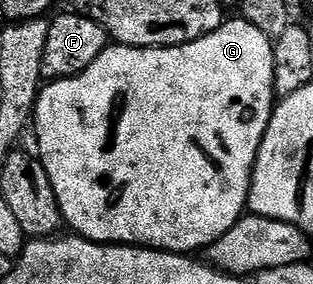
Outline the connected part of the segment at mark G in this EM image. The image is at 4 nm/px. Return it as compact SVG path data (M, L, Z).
M227 19L216 30L171 48L130 48L127 44L111 43L98 55L96 62L89 64L80 74L63 80L50 80L39 91L32 117L32 132L34 128L34 140L38 143L36 159L44 166L48 182L52 182L63 221L67 225L71 224L74 227L71 229L85 240L94 244L154 248L157 252L198 254L209 248L212 242L224 238L224 234L228 234L228 230L232 230L232 226L236 226L238 219L247 211L254 163L260 142L268 130L270 115L274 113L275 103L274 45L264 34L260 34L260 30L256 30L256 26L244 19Z

